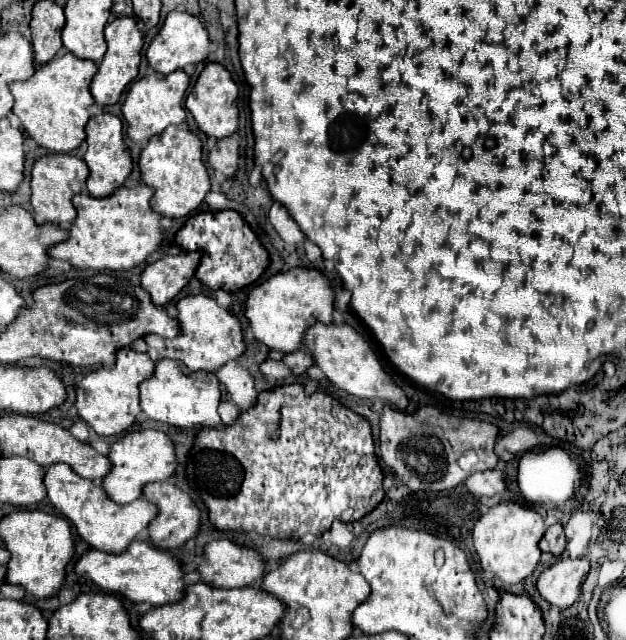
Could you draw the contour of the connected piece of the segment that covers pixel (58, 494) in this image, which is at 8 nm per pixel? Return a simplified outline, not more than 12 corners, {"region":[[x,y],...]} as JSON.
{"region":[[66,463],[46,469],[50,503],[104,553],[124,553],[158,515],[114,503]]}

